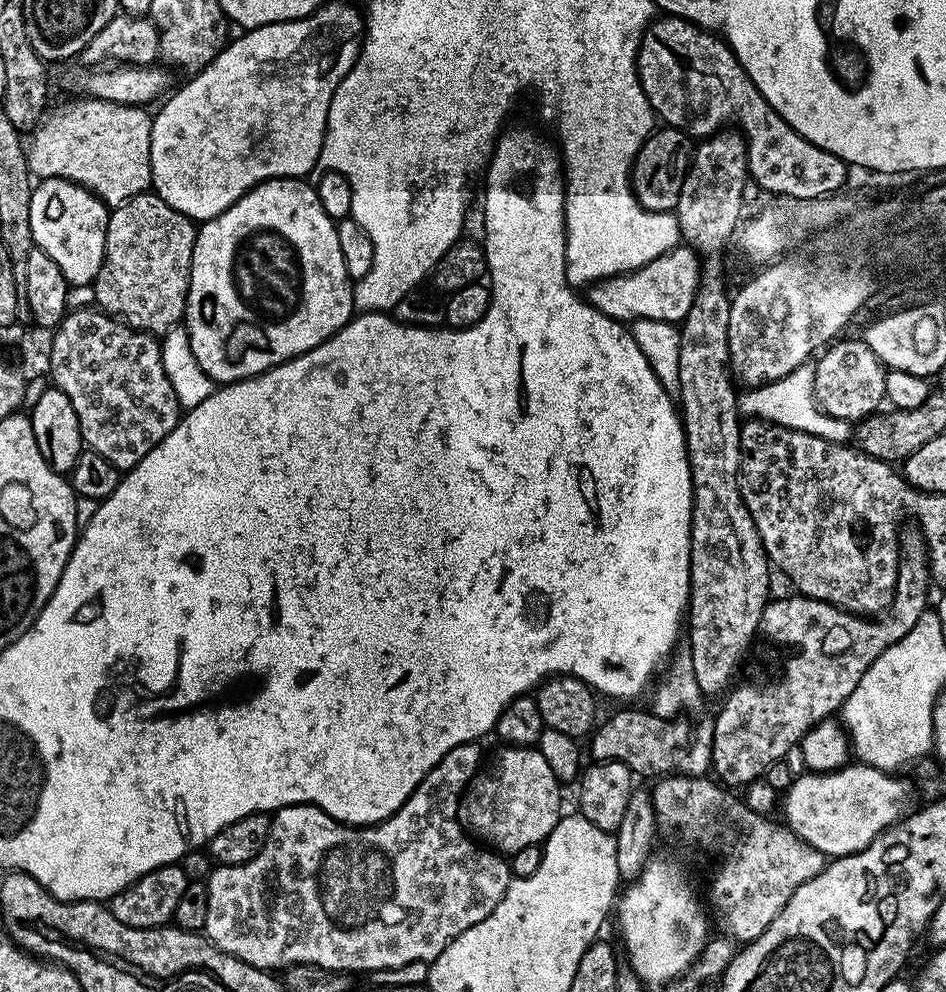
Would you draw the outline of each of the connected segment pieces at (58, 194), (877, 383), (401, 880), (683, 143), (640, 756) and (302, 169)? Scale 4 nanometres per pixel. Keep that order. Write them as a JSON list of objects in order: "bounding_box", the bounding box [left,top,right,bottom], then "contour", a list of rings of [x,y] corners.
[{"bounding_box":[30,179,110,286],"contour":[[[41,179],[30,198],[30,230],[35,247],[54,258],[70,286],[92,284],[104,262],[104,243],[110,208],[80,184]]]},{"bounding_box":[814,338,886,422],"contour":[[[840,338],[825,347],[821,360],[815,361],[814,394],[820,408],[839,420],[859,422],[875,413],[885,403],[886,368],[863,339]]]},{"bounding_box":[203,742,509,974],"contour":[[[476,742],[454,746],[454,750],[450,750],[425,774],[420,785],[410,794],[408,801],[390,819],[383,820],[381,824],[367,826],[340,824],[314,804],[290,804],[276,809],[271,817],[272,825],[266,842],[257,856],[245,864],[221,864],[209,872],[206,881],[208,905],[203,935],[208,937],[213,948],[236,956],[250,966],[265,970],[283,970],[292,964],[313,964],[326,970],[353,974],[352,972],[380,972],[383,968],[404,968],[407,964],[418,963],[419,960],[424,960],[423,962],[436,960],[438,954],[442,954],[442,950],[446,950],[446,946],[450,946],[450,942],[458,938],[458,934],[462,934],[462,930],[482,922],[482,918],[490,915],[498,906],[498,902],[502,902],[508,889],[509,861],[503,855],[477,843],[460,823],[459,818],[461,795],[472,781],[472,777],[482,768],[480,746]]]},{"bounding_box":[632,126,694,212],"contour":[[[664,126],[661,129],[661,132],[660,129],[653,131],[636,156],[636,163],[632,166],[632,191],[644,209],[672,212],[678,205],[688,170],[692,167],[694,140],[687,132],[676,128]]]},{"bounding_box":[591,706,690,778],"contour":[[[628,706],[625,712],[616,712],[608,721],[601,723],[599,727],[591,733],[592,740],[592,757],[593,761],[617,760],[622,762],[637,777],[652,776],[651,778],[659,778],[665,774],[671,773],[678,764],[678,753],[689,743],[690,726],[684,718],[669,718],[666,716],[658,716],[651,710],[639,712],[638,709],[632,708],[636,706]]]},{"bounding_box":[149,2,366,222],"contour":[[[328,2],[325,3],[324,7],[317,8],[311,16],[304,16],[300,20],[267,24],[261,28],[245,31],[240,34],[244,36],[238,37],[237,40],[235,37],[223,52],[217,54],[201,72],[195,73],[195,76],[189,79],[192,81],[189,82],[186,88],[182,88],[178,92],[173,91],[159,105],[159,107],[161,106],[160,113],[157,114],[156,112],[152,116],[149,164],[152,167],[151,187],[154,192],[162,198],[162,201],[166,202],[167,206],[180,211],[182,215],[188,216],[193,222],[203,222],[212,220],[218,214],[222,214],[234,202],[238,202],[238,198],[242,198],[250,189],[255,188],[257,184],[264,183],[266,180],[307,177],[307,172],[312,167],[317,167],[320,151],[324,145],[324,132],[328,129],[328,111],[335,97],[332,95],[335,94],[336,87],[339,84],[341,87],[347,81],[349,72],[357,67],[356,59],[359,56],[361,59],[362,56],[361,37],[365,35],[365,32],[366,20],[361,9],[359,12],[358,9],[351,8],[348,4]]]}]

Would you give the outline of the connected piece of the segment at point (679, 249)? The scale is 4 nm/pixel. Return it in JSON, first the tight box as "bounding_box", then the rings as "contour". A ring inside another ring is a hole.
{"bounding_box":[586,246,701,325],"contour":[[[677,246],[636,272],[625,272],[623,276],[597,280],[587,289],[586,299],[602,314],[621,322],[661,320],[667,324],[679,325],[687,318],[696,296],[700,285],[700,271],[701,261],[697,253],[688,246]]]}

